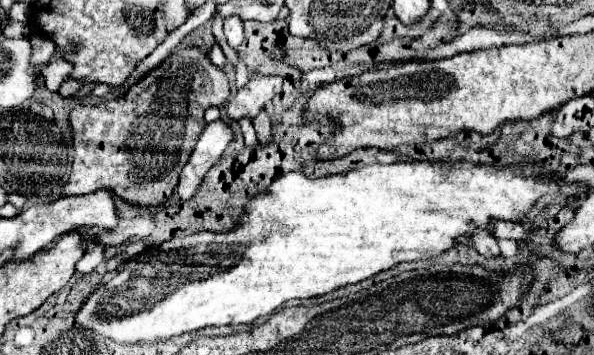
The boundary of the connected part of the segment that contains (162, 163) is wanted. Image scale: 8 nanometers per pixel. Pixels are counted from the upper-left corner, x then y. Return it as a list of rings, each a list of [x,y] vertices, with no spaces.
[[[178,47],[170,57],[166,57],[156,69],[148,71],[136,87],[120,99],[102,101],[98,105],[74,105],[70,111],[70,123],[74,127],[74,163],[68,183],[62,189],[62,195],[80,195],[80,193],[94,193],[100,187],[112,189],[118,197],[144,205],[144,207],[158,207],[176,189],[178,175],[182,165],[188,161],[192,147],[196,145],[200,131],[204,129],[204,111],[210,105],[224,105],[228,101],[230,87],[224,71],[212,65],[206,51],[200,47]]]

